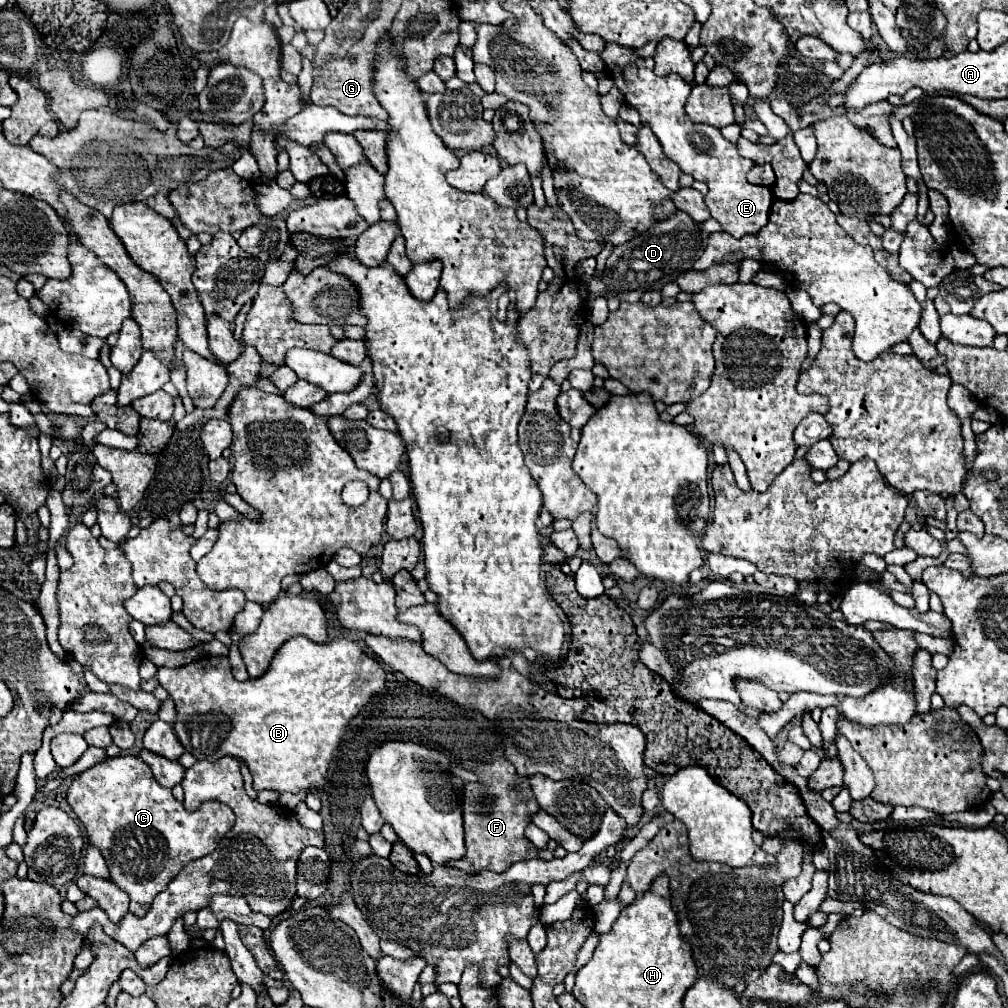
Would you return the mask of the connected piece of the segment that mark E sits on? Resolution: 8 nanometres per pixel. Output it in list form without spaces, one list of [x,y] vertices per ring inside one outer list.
[[[606,43],[600,59],[604,61],[626,103],[640,113],[640,123],[650,127],[652,133],[658,137],[666,157],[674,161],[682,173],[690,173],[696,181],[704,181],[708,185],[708,195],[704,197],[704,201],[712,217],[724,227],[724,231],[736,239],[748,233],[758,233],[760,227],[768,223],[772,193],[768,187],[750,185],[746,181],[746,173],[754,167],[754,163],[740,157],[736,145],[726,141],[720,135],[720,129],[706,123],[694,123],[690,121],[690,117],[686,117],[684,105],[692,85],[688,85],[676,73],[658,77],[654,73],[652,57],[640,57],[636,55],[636,51],[624,45]]]

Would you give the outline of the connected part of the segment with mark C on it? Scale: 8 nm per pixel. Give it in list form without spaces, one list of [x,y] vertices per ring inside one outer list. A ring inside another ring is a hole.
[[[118,755],[118,757],[108,757],[94,767],[82,771],[80,775],[74,777],[66,801],[76,813],[76,817],[84,823],[88,831],[88,841],[100,849],[104,855],[108,869],[110,869],[110,879],[130,897],[130,911],[136,913],[136,917],[144,917],[148,913],[154,897],[162,893],[168,883],[188,865],[188,861],[200,859],[208,853],[212,853],[220,839],[232,829],[234,825],[234,813],[228,809],[228,805],[218,803],[218,801],[204,801],[200,809],[196,811],[186,811],[180,801],[174,799],[172,791],[158,785],[158,781],[152,777],[150,767],[134,755]]]

